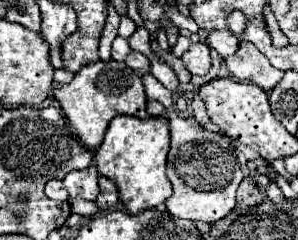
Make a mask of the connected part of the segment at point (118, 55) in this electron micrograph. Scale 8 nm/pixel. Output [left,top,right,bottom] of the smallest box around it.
[111,37,131,61]

